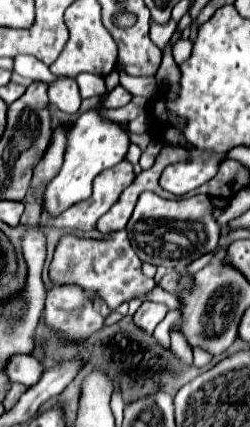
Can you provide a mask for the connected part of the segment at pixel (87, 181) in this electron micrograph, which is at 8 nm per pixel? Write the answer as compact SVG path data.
M113 70L107 78L105 78L105 84L107 84L107 92L101 96L99 104L87 112L83 112L71 132L69 132L69 142L67 142L67 150L65 150L65 162L59 170L59 174L47 184L45 188L45 196L43 196L43 206L45 210L49 210L51 214L61 214L63 210L67 210L69 206L73 206L75 202L81 202L85 198L89 198L91 194L91 188L93 188L93 180L97 174L101 174L103 170L107 168L113 168L115 164L119 164L127 150L129 150L129 132L121 128L119 122L113 122L113 120L107 120L103 118L101 110L103 110L103 102L107 98L107 94L111 92L116 86L120 84L119 73Z

